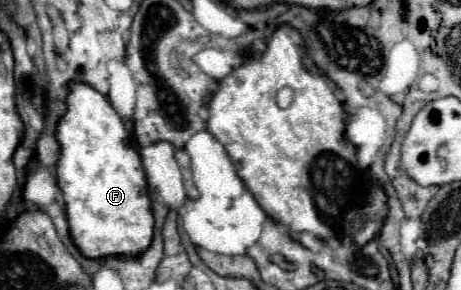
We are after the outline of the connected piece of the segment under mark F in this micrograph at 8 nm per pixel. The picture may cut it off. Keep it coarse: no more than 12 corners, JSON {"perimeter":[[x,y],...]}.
{"perimeter":[[71,81],[55,165],[85,257],[135,255],[153,209],[111,101]]}

